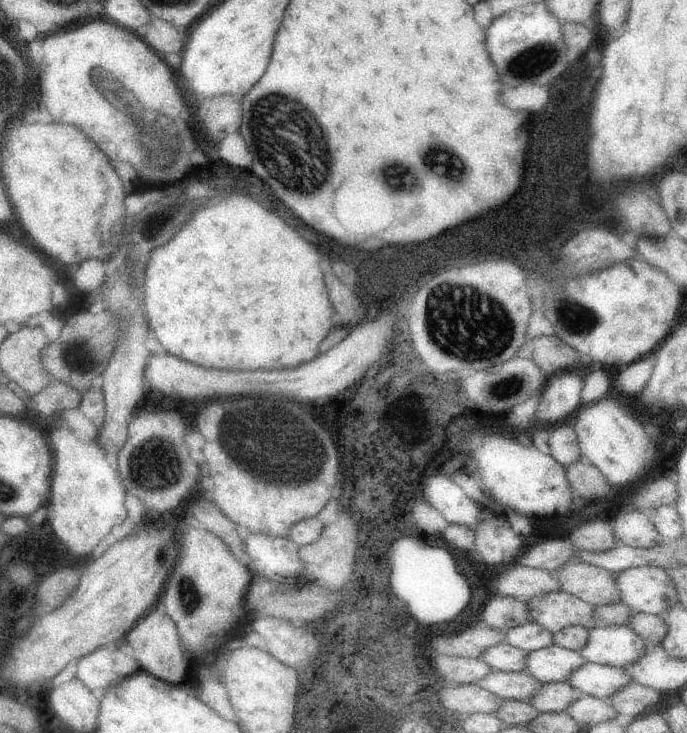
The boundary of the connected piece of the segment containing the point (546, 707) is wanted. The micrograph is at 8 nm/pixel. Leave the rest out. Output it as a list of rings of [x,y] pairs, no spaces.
[[[559,682],[559,684],[545,684],[543,692],[539,696],[535,696],[533,700],[529,700],[529,704],[533,704],[535,708],[541,710],[541,714],[561,714],[565,712],[575,700],[583,698],[585,694],[577,688],[573,688],[567,682]]]

